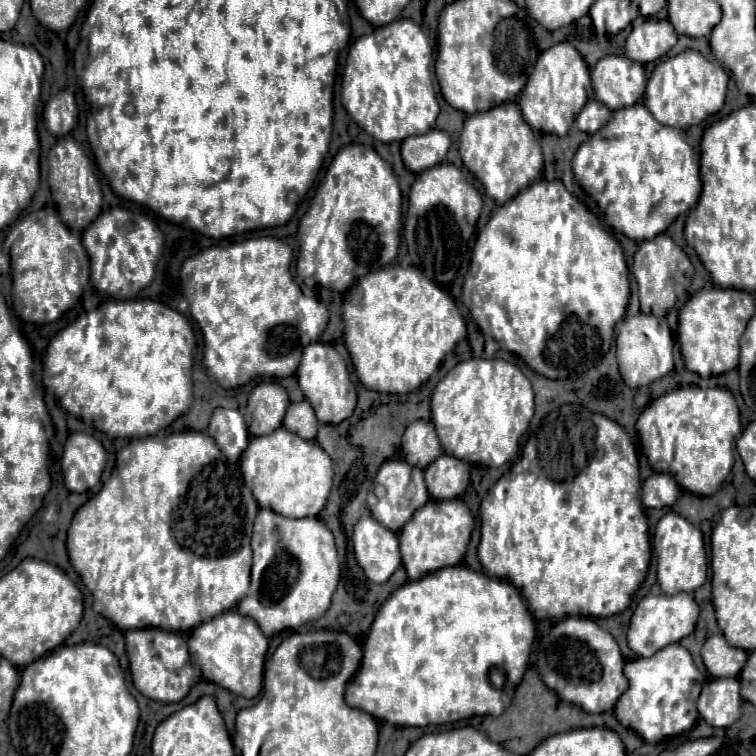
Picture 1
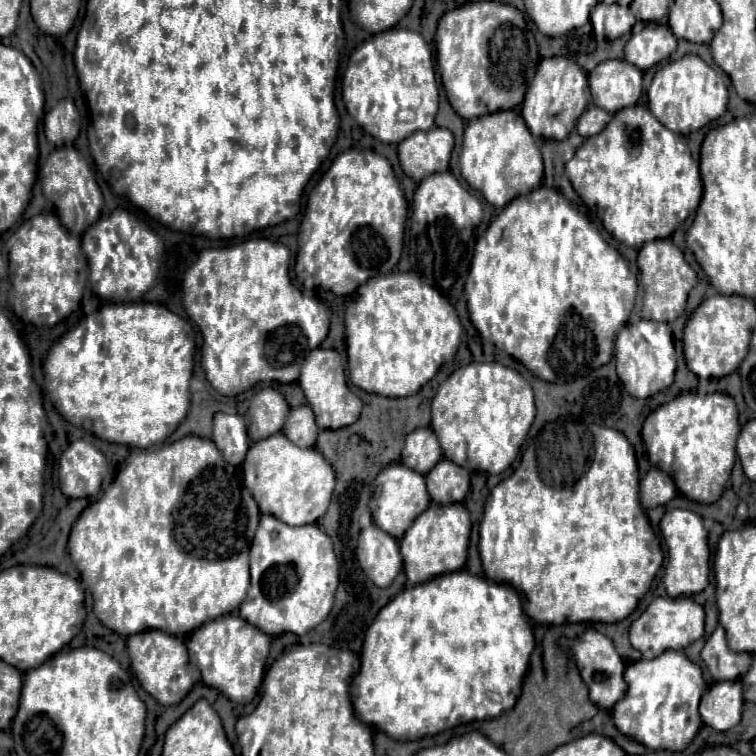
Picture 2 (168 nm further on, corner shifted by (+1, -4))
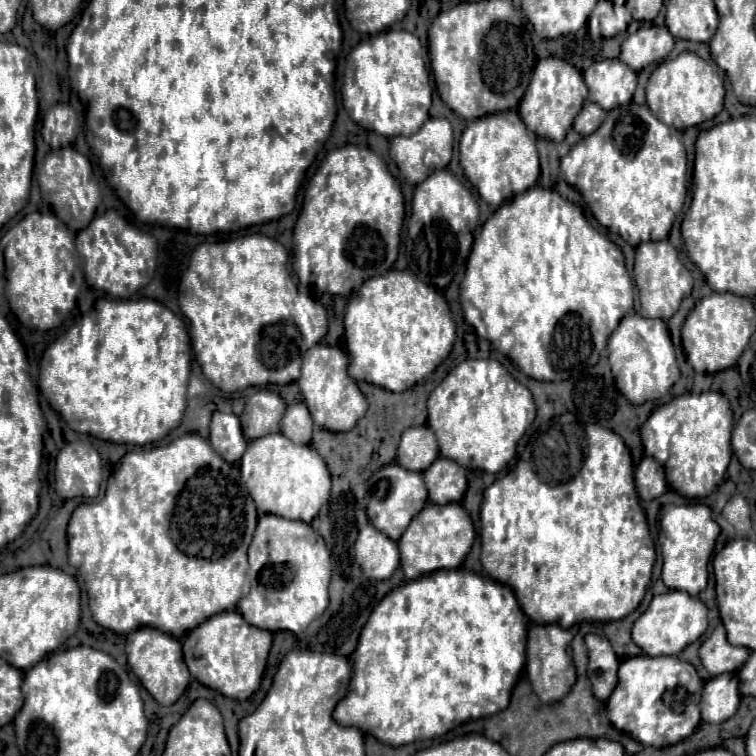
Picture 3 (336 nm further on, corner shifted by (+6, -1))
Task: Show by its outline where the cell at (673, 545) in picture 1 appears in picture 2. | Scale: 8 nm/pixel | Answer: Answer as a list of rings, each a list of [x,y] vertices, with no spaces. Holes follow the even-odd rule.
[[[674,508],[666,512],[660,522],[660,532],[668,549],[664,584],[668,596],[692,596],[708,586],[710,578],[710,546],[708,530],[704,528],[702,516],[692,510]]]

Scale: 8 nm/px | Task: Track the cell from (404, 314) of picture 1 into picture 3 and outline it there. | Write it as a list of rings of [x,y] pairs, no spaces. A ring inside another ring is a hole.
[[[391,269],[385,275],[371,277],[348,299],[345,309],[345,345],[349,353],[349,377],[363,383],[379,385],[387,391],[401,393],[433,373],[435,367],[451,353],[455,343],[455,321],[443,294],[433,285],[421,281],[410,271]]]

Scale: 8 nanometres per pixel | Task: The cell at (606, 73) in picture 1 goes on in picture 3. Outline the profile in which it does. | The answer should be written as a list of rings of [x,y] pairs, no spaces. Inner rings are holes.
[[[603,59],[583,71],[589,101],[603,109],[615,109],[631,101],[637,87],[637,73],[619,59]]]

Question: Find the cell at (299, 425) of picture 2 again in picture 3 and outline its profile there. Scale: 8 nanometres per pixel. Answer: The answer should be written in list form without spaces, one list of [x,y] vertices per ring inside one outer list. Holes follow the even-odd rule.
[[[293,403],[287,407],[285,417],[281,421],[281,433],[289,437],[293,443],[309,445],[311,433],[313,433],[313,421],[309,417],[309,409],[305,409],[305,403]]]

